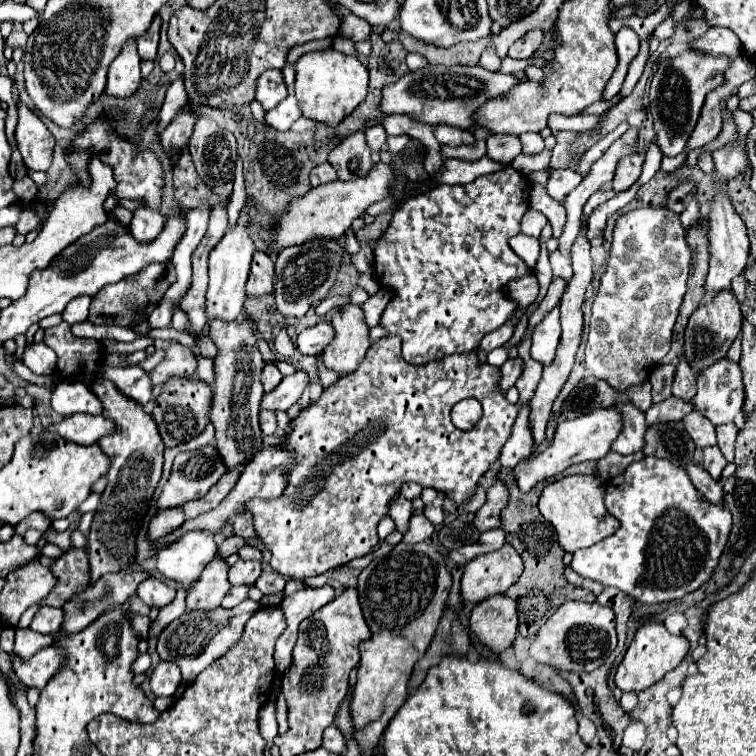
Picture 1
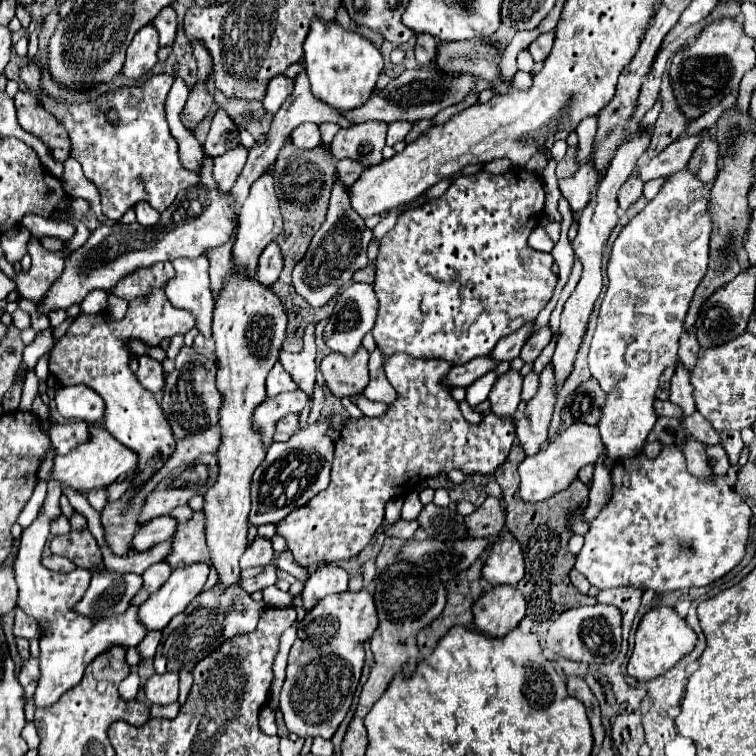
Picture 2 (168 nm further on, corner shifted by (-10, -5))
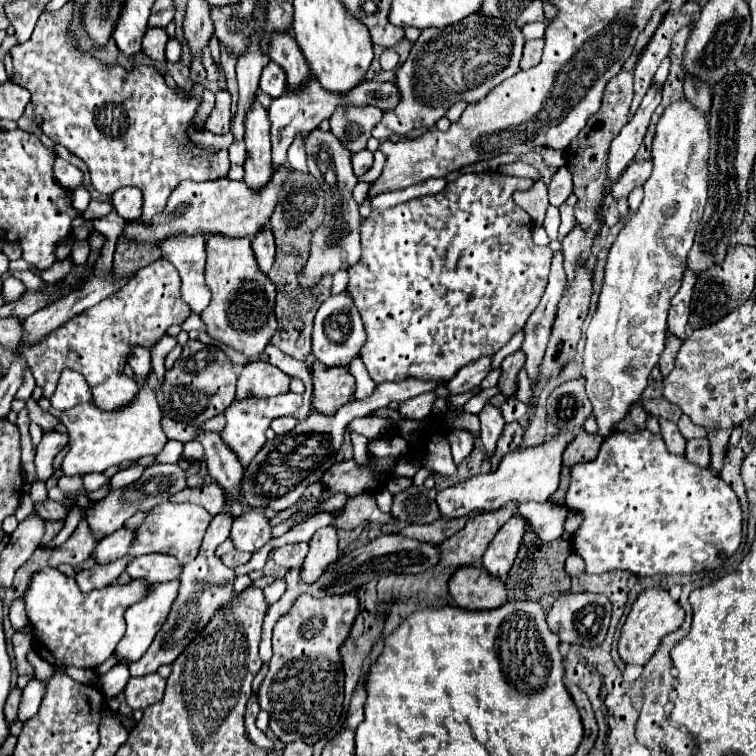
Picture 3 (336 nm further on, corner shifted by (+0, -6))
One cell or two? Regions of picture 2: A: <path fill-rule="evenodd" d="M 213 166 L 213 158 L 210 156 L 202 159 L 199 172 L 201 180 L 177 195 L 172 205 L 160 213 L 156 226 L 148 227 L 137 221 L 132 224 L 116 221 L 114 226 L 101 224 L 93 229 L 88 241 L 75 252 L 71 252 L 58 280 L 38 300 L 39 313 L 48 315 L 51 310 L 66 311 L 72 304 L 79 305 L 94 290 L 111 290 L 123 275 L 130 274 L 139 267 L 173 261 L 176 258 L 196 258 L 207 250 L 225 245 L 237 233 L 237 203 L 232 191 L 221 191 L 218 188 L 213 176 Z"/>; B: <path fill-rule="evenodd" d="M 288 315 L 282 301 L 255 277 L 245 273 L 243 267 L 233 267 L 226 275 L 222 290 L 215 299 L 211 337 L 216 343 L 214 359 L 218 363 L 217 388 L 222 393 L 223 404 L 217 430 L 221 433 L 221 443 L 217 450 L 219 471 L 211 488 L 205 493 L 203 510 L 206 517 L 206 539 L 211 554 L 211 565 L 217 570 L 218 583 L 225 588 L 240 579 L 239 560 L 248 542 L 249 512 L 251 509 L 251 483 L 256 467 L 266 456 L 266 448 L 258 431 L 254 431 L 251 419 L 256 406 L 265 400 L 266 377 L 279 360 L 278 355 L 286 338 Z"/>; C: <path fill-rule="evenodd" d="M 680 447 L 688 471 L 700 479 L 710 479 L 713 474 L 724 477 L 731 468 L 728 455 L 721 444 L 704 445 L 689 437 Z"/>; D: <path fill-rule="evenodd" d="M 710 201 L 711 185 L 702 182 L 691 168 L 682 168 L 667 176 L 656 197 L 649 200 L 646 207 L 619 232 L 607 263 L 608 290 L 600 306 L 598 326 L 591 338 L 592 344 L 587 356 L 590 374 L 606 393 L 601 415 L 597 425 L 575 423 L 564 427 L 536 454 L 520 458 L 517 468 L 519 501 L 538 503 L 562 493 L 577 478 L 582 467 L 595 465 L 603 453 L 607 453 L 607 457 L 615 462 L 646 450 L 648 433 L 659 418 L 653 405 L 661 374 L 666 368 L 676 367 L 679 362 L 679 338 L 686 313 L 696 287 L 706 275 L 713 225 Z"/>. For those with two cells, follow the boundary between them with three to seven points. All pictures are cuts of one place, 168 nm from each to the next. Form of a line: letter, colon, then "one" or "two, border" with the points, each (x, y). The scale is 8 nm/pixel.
A: one
B: one
C: two, border (705, 445), (704, 453), (707, 464), (713, 473)
D: two, border (597, 425), (598, 434), (606, 452)

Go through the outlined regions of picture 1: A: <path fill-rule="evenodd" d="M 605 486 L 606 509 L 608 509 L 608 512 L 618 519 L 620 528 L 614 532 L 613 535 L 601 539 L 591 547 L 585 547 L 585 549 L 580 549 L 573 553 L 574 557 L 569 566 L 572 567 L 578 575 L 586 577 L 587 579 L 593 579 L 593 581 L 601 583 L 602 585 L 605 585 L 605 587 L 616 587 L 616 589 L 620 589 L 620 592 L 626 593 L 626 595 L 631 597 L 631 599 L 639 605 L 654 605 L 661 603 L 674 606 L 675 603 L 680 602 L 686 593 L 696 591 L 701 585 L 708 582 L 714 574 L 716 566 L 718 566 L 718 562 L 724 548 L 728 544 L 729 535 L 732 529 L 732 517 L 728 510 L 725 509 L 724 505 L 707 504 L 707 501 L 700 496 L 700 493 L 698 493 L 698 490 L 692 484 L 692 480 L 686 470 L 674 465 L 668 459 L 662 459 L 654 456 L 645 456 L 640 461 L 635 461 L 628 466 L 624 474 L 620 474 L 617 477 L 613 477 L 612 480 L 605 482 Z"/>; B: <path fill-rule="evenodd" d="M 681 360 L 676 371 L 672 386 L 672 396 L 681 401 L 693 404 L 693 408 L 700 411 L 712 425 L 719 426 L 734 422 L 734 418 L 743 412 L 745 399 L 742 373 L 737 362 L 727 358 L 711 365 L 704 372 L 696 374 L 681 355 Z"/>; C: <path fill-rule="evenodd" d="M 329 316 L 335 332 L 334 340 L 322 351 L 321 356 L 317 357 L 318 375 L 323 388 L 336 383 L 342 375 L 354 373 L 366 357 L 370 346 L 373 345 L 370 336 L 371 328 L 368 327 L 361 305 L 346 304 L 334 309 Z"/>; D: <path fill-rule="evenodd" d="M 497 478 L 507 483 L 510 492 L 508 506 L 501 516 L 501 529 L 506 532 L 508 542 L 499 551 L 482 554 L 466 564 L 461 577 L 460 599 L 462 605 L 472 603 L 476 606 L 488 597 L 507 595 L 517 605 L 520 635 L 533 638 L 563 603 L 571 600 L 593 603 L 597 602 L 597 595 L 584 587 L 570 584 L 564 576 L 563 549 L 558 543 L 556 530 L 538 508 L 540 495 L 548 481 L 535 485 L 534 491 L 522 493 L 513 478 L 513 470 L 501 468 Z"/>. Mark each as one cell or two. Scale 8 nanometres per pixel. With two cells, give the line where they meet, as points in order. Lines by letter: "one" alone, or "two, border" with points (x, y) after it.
A: one
B: two, border (697, 374), (696, 391), (692, 398), (693, 403)
C: two, border (321, 355), (323, 362), (340, 375)
D: two, border (508, 541), (521, 559), (523, 569), (521, 575), (505, 591), (505, 594)

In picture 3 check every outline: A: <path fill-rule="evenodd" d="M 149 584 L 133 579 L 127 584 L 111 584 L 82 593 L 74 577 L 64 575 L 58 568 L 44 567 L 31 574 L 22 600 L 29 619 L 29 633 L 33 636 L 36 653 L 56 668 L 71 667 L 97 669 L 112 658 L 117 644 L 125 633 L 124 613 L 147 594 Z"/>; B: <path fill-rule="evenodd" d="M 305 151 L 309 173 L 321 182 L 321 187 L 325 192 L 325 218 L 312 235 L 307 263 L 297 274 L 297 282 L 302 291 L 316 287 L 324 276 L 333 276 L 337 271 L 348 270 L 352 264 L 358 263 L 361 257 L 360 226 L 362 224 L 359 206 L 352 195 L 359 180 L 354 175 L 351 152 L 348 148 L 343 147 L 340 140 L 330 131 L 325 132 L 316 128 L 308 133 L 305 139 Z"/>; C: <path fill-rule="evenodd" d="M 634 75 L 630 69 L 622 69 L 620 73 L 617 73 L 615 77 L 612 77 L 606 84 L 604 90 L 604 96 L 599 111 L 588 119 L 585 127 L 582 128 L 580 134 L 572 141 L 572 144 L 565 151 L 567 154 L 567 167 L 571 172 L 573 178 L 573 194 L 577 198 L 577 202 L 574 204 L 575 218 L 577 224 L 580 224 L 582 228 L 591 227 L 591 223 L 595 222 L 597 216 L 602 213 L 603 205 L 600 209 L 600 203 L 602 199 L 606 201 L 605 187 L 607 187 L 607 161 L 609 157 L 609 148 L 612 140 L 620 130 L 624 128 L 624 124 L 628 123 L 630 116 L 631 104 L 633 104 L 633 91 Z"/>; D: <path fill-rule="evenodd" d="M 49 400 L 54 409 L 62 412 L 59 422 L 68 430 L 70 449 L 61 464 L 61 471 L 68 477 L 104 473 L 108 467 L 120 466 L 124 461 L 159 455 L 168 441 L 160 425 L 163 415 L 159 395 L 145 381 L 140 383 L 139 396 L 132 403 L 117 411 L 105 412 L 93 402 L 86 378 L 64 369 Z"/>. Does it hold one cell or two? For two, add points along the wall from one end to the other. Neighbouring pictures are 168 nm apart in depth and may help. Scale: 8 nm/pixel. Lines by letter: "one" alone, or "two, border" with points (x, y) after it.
A: one
B: one
C: one
D: two, border (92, 402), (79, 402), (62, 412)

